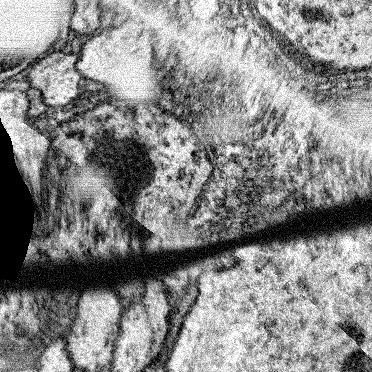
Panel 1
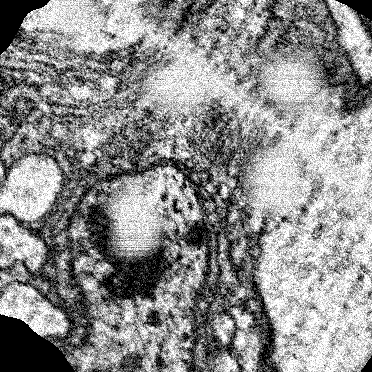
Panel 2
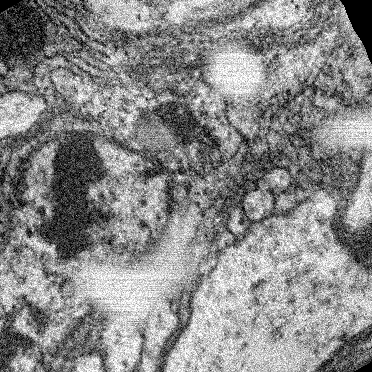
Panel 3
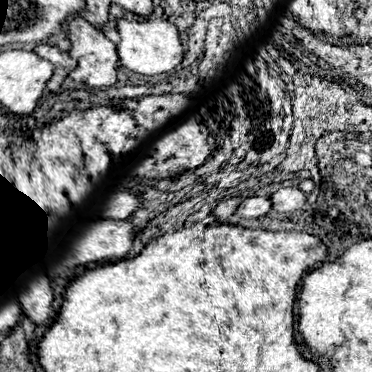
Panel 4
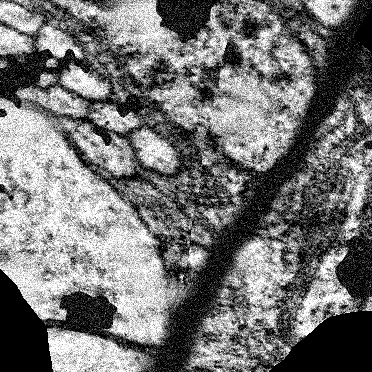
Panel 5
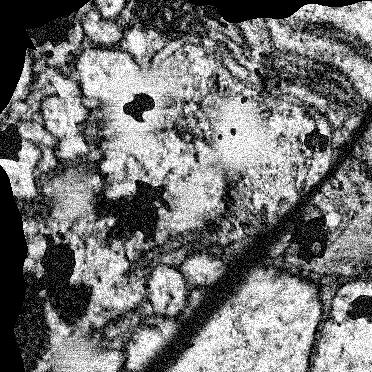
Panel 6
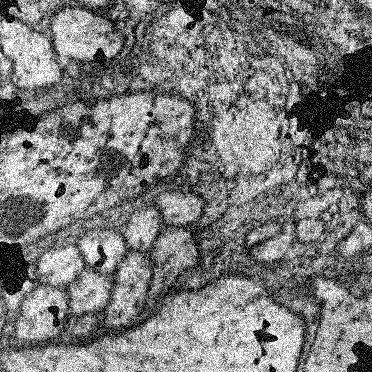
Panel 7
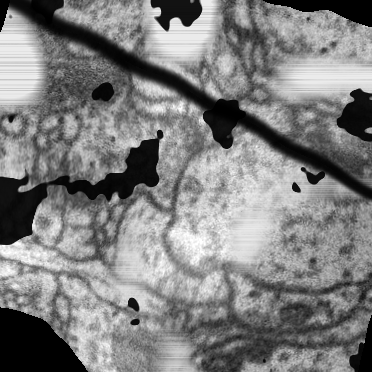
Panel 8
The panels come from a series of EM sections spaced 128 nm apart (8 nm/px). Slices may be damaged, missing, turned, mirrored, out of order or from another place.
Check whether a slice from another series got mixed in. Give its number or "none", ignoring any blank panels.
8

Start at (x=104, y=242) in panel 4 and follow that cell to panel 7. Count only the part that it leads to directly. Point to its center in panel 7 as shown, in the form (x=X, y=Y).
(x=175, y=249)

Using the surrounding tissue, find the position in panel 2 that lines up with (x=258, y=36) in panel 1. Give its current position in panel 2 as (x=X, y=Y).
(x=130, y=67)

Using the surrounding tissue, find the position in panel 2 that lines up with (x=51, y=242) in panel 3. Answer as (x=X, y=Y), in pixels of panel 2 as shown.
(x=118, y=284)

